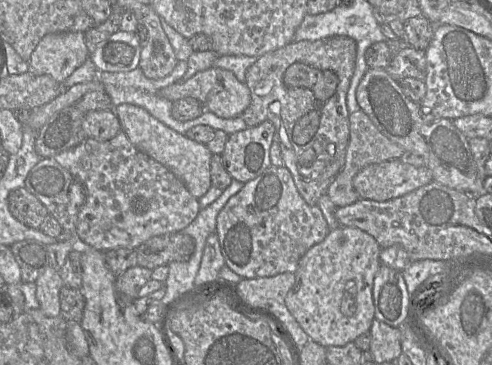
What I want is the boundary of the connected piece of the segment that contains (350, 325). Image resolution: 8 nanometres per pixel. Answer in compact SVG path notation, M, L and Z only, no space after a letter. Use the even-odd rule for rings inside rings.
M339 226L330 230L326 238L313 245L299 260L295 284L285 297L285 305L309 338L319 345L345 346L370 330L375 318L373 284L381 265L381 247L365 231L356 227Z

